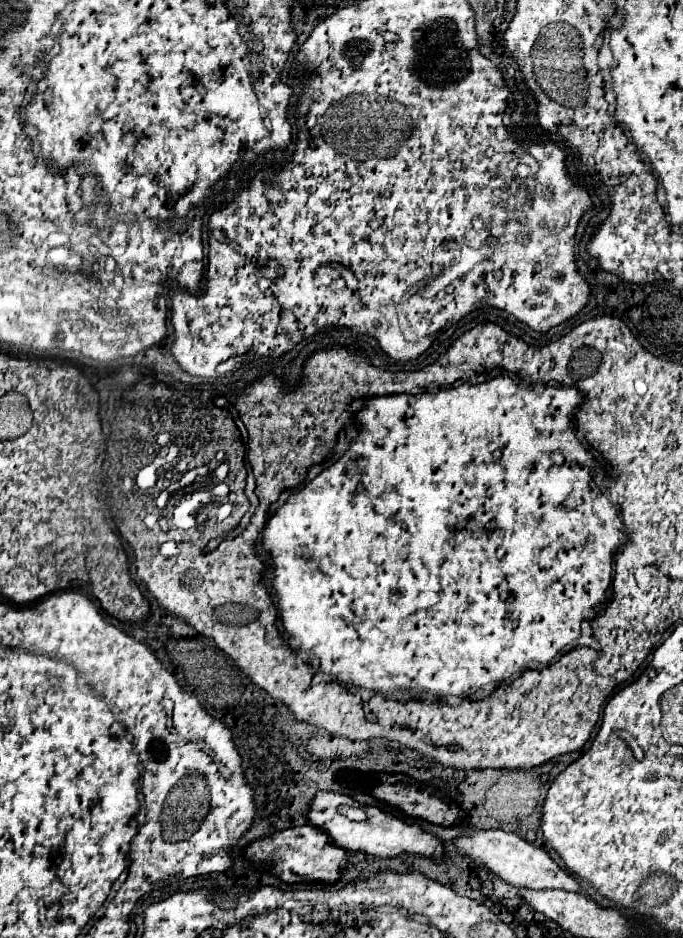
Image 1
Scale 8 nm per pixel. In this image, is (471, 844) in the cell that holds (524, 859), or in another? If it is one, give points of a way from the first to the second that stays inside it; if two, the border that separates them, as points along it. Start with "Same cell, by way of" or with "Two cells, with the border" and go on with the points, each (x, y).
Same cell, by way of (498, 853)

